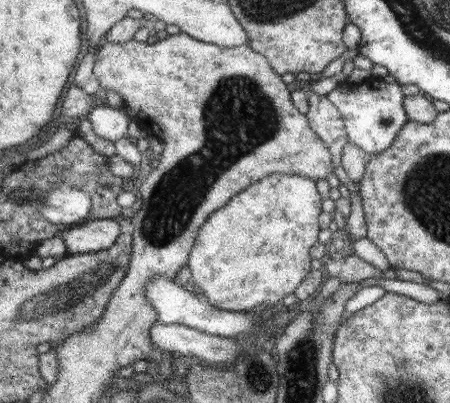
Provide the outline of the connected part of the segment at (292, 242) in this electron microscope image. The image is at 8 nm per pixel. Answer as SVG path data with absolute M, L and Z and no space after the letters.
M275 173L264 177L252 183L249 187L245 188L245 193L239 193L235 195L235 199L231 199L231 203L227 203L227 209L218 209L206 219L202 225L202 229L199 231L194 239L194 245L191 246L189 253L189 261L187 262L187 269L190 271L190 278L194 285L198 287L198 290L205 300L207 300L213 307L217 309L227 311L245 312L252 307L259 307L259 305L270 306L275 304L285 295L289 295L293 292L293 289L301 283L301 279L309 273L309 247L317 241L317 233L319 233L319 227L317 227L317 217L319 217L319 203L321 203L321 197L317 195L315 191L315 183L309 181L305 176L297 177L297 175L285 175L281 173Z

